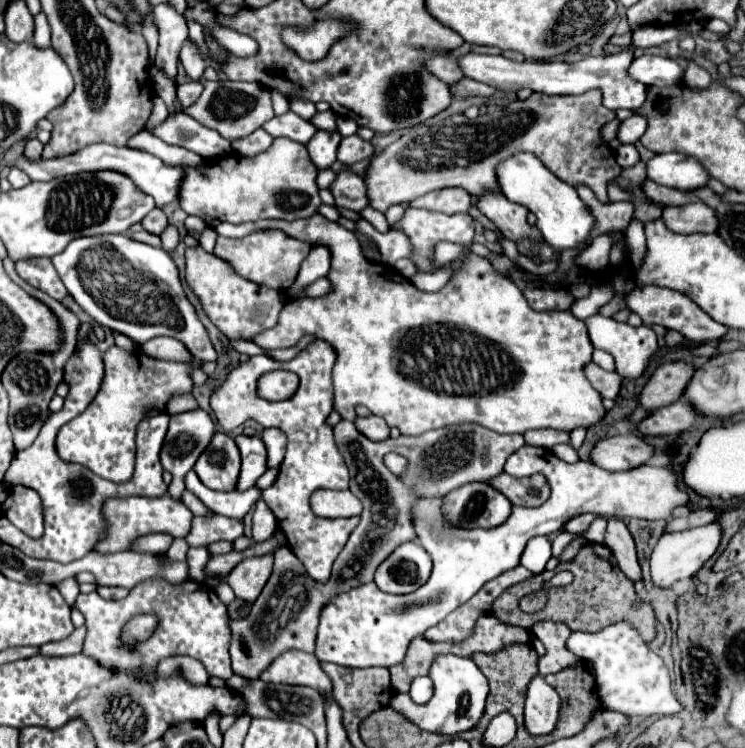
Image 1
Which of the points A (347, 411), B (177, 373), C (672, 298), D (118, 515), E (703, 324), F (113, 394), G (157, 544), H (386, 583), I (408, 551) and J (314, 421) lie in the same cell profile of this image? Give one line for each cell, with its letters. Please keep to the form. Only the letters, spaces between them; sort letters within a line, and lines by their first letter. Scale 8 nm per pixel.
A
B F
C E
D
G
H I
J

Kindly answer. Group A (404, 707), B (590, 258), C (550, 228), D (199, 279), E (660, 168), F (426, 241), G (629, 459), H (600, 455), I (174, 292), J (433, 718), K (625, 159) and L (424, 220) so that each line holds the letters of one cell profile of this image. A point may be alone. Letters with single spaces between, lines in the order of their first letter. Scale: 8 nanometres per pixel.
A J
B
C
D
E
F L
G H
I
K

